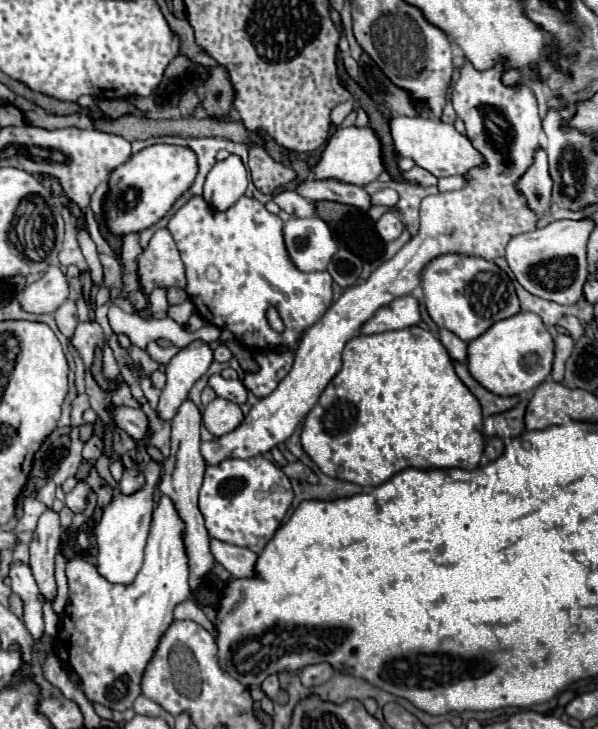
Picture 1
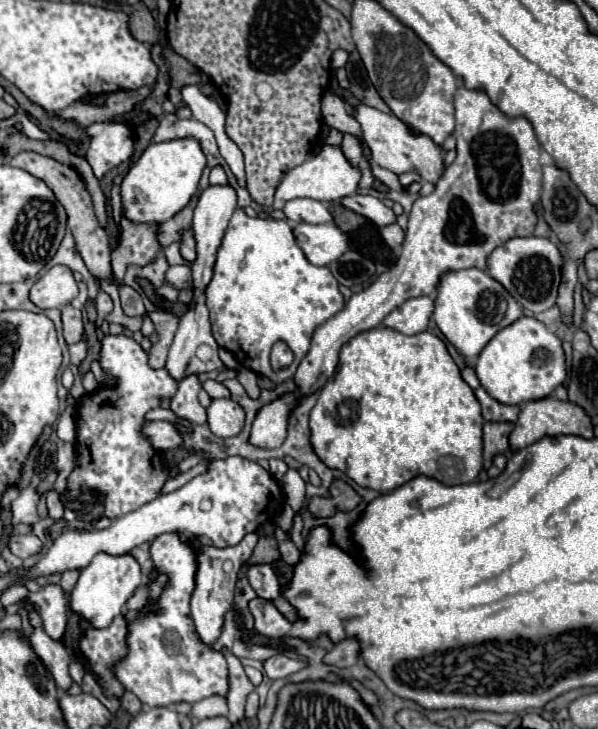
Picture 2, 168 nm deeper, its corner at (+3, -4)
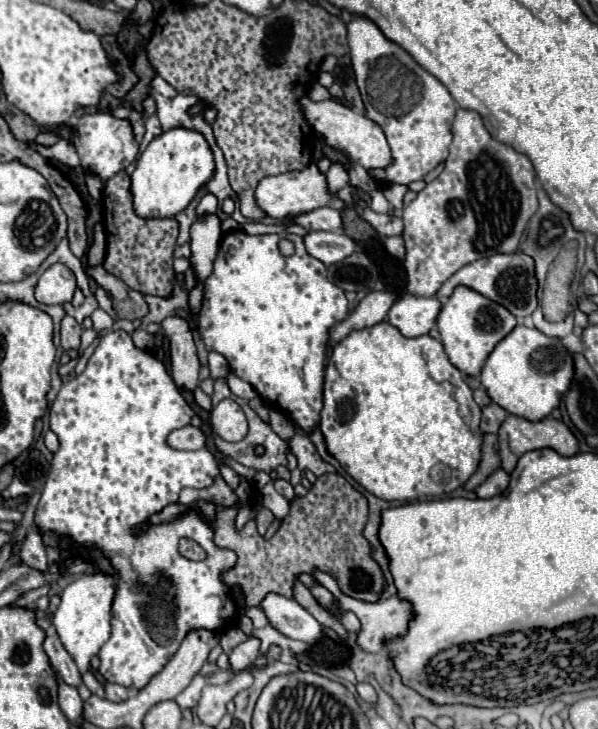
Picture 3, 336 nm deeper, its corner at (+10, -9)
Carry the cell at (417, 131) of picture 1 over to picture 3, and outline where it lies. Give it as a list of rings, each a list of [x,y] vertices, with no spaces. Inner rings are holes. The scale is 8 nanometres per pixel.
[[[309,96],[299,98],[299,108],[311,128],[315,128],[327,142],[327,146],[345,152],[353,162],[361,164],[363,168],[385,168],[389,164],[389,146],[385,140],[385,134],[377,124],[373,124],[369,118],[365,118],[361,112],[347,108],[335,100],[327,102],[313,102]]]

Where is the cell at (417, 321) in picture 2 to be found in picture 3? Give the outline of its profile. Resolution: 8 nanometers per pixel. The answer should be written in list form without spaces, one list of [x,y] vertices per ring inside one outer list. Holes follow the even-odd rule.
[[[403,294],[389,310],[387,320],[401,330],[403,336],[423,336],[435,326],[443,304],[437,298]]]

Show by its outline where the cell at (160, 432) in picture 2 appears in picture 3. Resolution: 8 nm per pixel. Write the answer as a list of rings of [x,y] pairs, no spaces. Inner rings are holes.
[[[183,426],[169,434],[169,446],[177,450],[199,450],[205,446],[205,434],[197,426]]]

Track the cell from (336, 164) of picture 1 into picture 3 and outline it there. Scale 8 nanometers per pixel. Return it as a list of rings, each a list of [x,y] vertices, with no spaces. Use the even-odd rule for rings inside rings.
[[[309,164],[301,172],[287,172],[287,174],[279,174],[279,176],[261,178],[257,188],[255,188],[255,202],[269,218],[275,218],[275,220],[299,216],[299,214],[317,210],[321,206],[333,206],[333,208],[339,208],[339,210],[343,208],[343,202],[339,198],[333,198],[327,192],[325,174],[321,174],[315,164]]]

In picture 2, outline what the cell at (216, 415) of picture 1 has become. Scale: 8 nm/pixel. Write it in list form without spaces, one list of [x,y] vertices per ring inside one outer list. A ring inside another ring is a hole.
[[[214,399],[208,407],[208,427],[216,437],[234,437],[244,427],[244,411],[232,399]]]

